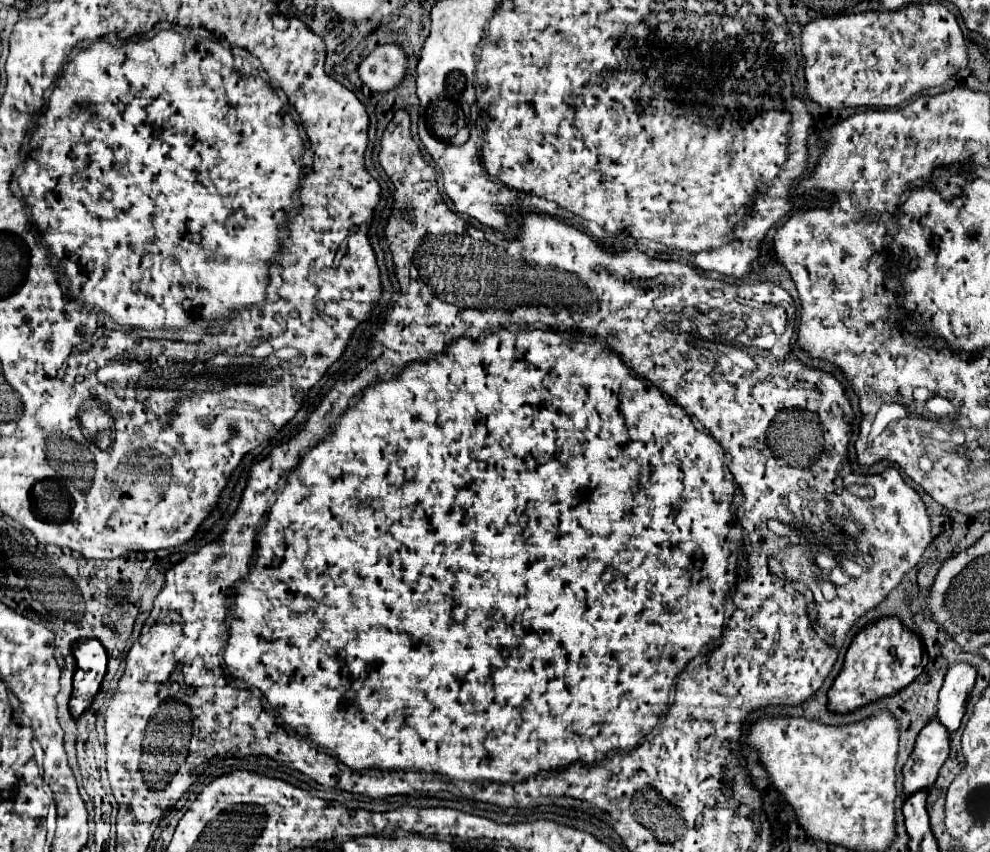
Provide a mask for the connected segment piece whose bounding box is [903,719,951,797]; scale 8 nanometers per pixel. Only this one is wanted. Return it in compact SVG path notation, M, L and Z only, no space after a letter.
M933 719L917 737L915 749L903 767L903 793L905 797L917 791L929 791L935 783L939 769L949 755L949 737L943 725Z

